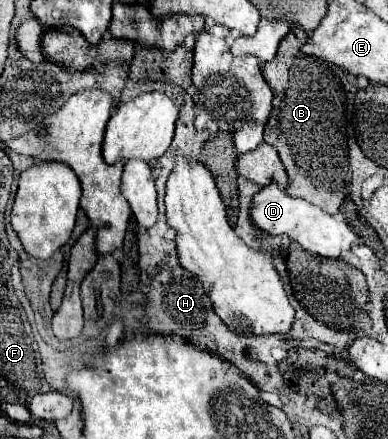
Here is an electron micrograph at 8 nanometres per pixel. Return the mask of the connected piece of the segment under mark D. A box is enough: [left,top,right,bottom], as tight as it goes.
[249,183,359,259]

